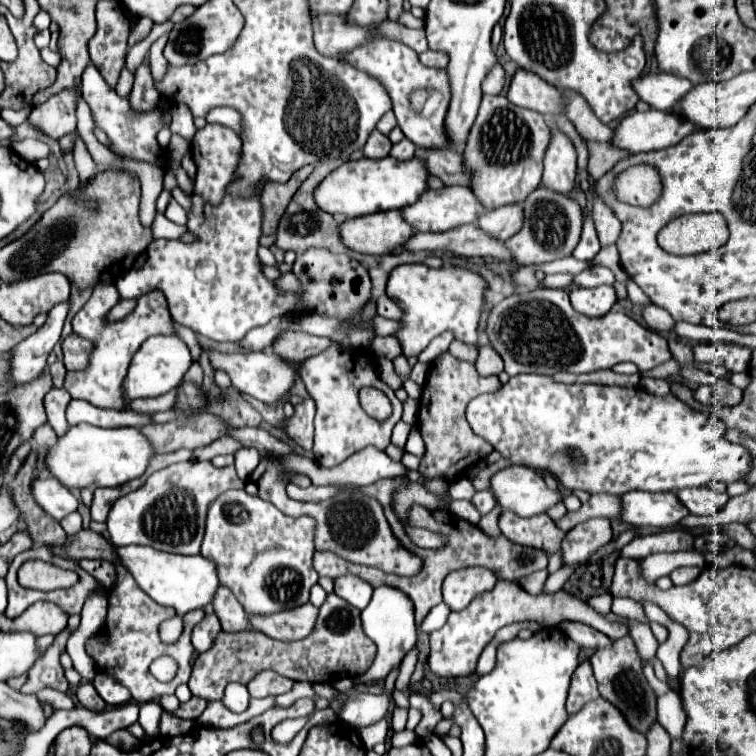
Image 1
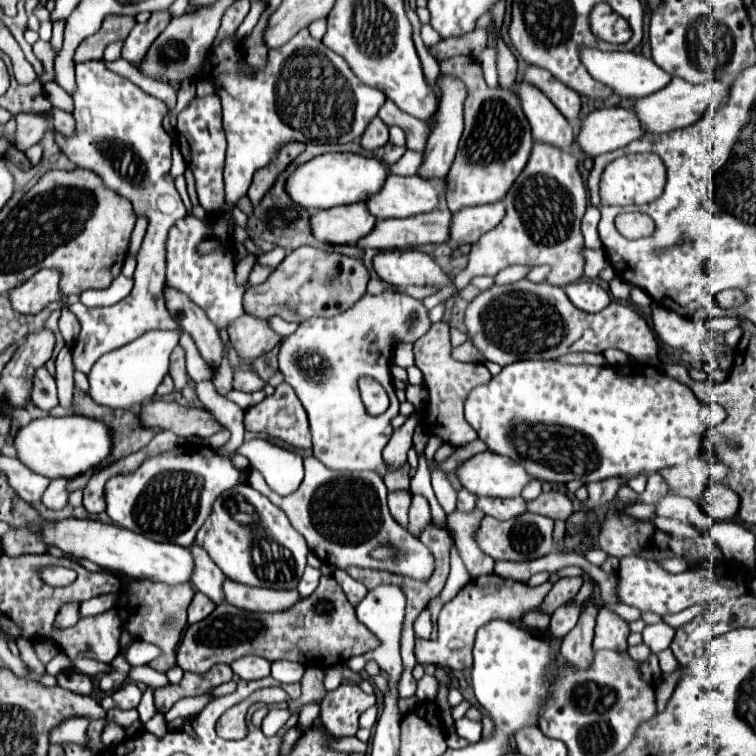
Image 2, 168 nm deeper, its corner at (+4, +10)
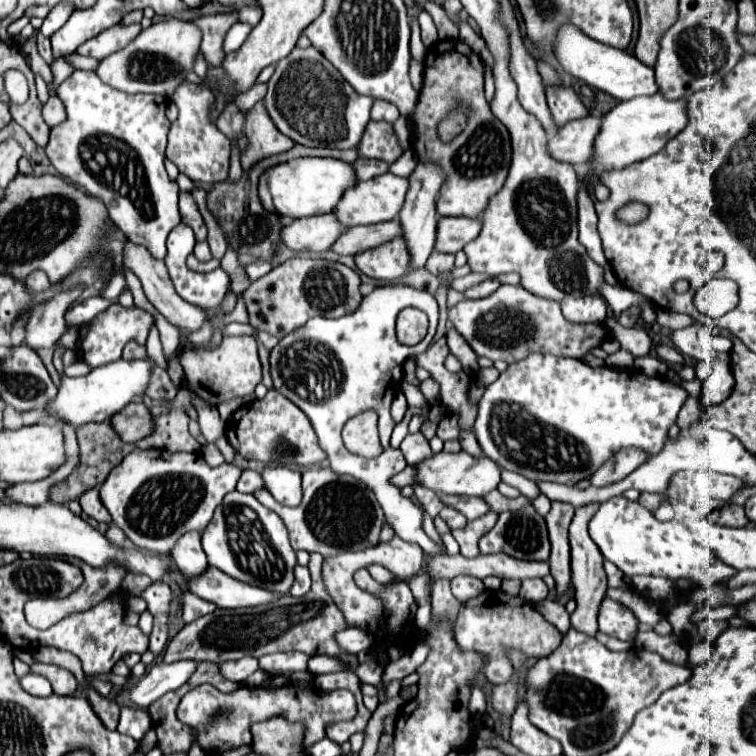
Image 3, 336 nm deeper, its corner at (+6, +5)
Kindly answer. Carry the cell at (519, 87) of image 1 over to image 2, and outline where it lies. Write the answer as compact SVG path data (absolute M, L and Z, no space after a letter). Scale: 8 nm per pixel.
M529 66L527 74L525 74L527 82L533 82L539 90L543 90L543 94L547 94L547 98L559 108L559 112L573 124L579 120L579 112L581 112L581 96L571 90L569 86L565 86L563 82L559 82L555 76L551 76L547 70L543 68L535 68Z

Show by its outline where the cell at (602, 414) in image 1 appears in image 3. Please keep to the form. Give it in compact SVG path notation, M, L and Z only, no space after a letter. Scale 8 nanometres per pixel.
M533 353L527 359L511 363L495 383L491 383L481 401L475 421L475 437L483 453L507 471L519 473L531 481L555 481L575 485L589 479L617 451L637 447L649 457L657 455L669 439L669 427L675 425L687 391L661 377L645 377L641 371L587 367L579 359Z

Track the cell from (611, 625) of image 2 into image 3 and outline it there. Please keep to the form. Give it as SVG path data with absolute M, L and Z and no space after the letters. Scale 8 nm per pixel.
M605 597L605 601L599 607L599 631L625 641L629 637L635 637L637 619L627 607Z

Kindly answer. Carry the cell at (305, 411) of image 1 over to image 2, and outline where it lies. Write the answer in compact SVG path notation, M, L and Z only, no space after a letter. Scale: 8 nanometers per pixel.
M285 382L275 388L273 396L267 396L263 402L245 410L245 430L253 432L253 434L265 434L269 438L283 440L289 446L299 448L299 450L311 448L311 432L307 426L307 412L303 410L303 406L299 406L299 398L295 398L295 392Z

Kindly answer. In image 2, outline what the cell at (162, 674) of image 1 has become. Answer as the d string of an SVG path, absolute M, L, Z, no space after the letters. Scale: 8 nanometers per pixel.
M133 642L127 650L127 660L131 666L139 666L139 664L149 664L153 658L157 658L161 654L161 650L155 644L147 644L147 642Z

